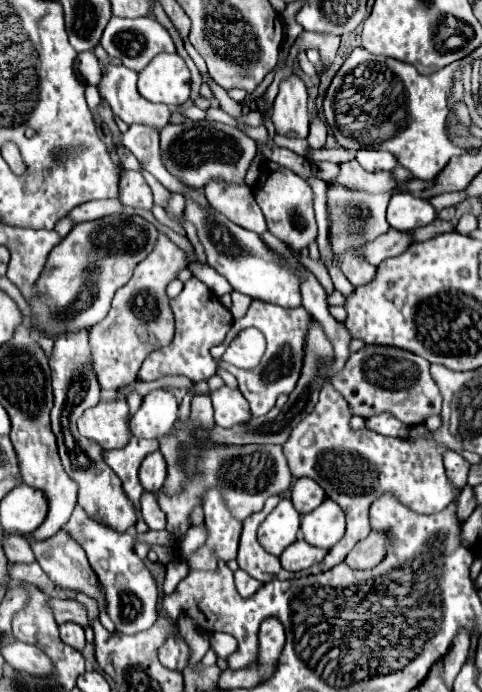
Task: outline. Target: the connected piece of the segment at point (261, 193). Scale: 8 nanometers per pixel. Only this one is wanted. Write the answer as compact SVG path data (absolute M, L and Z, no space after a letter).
M264 160L260 164L260 178L254 186L254 196L260 210L264 212L270 232L276 238L280 238L284 244L292 246L294 250L302 250L312 240L316 240L316 218L314 218L314 208L312 208L314 192L306 178L294 174L286 166Z

